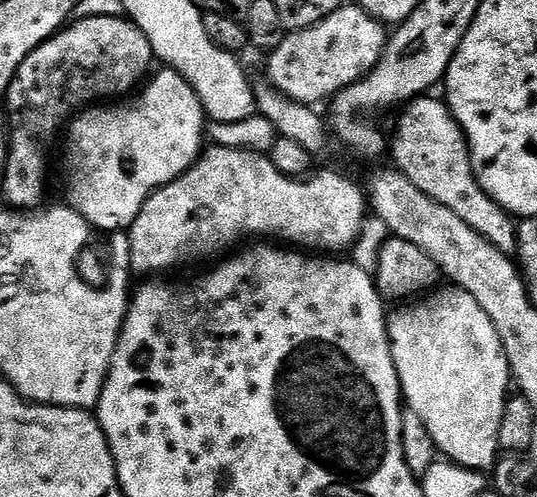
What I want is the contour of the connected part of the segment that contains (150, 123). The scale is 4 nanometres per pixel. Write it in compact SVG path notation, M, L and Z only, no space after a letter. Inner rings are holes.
M162 67L159 70L158 74L155 72L129 99L122 99L117 103L98 103L93 107L83 108L65 130L64 201L95 230L107 229L107 234L110 235L129 230L136 215L140 215L140 207L144 207L150 195L160 187L175 181L181 173L188 172L204 148L202 133L204 137L208 118L196 91L174 69Z

